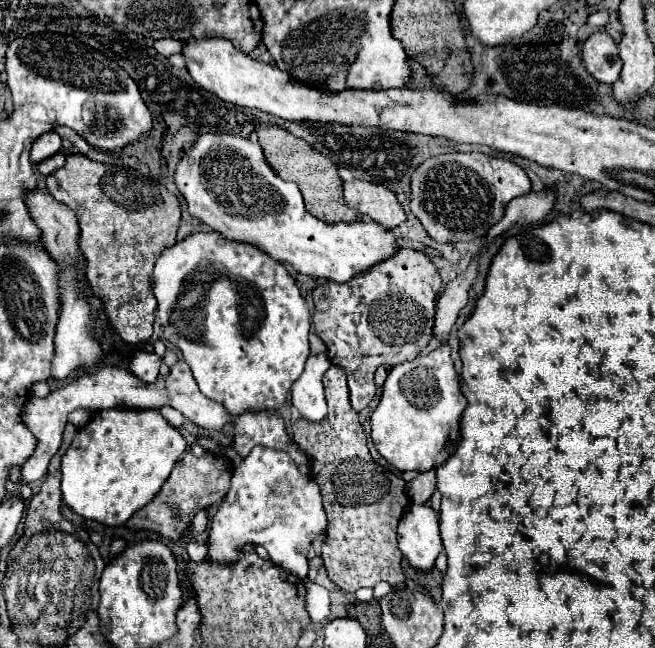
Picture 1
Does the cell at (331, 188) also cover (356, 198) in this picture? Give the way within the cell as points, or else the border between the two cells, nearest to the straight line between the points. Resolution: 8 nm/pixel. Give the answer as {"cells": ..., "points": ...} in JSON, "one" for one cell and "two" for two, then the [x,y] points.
{"cells":"two","points":[[342,182],[342,189],[346,203],[351,208],[354,208],[356,211],[358,211],[358,213],[360,213],[362,217]]}

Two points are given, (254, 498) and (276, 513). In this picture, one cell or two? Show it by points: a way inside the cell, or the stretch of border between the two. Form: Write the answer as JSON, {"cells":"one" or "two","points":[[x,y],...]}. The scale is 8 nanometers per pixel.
{"cells":"one","points":[[264,510]]}

